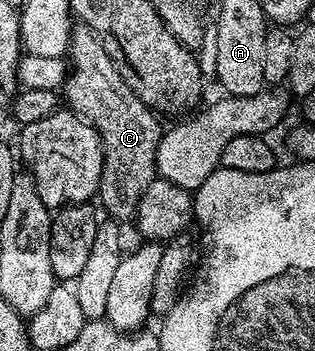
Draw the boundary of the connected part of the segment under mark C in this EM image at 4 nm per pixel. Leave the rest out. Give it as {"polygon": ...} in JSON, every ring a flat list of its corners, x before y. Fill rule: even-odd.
{"polygon":[[81,21,75,22,70,29,64,99,70,102,67,103,69,110,91,123,102,138,102,176,97,198,102,199,105,214,117,221,133,220,144,191,158,175,156,153,164,131,158,128,159,116,140,101,128,81,124,81,98,34]]}

